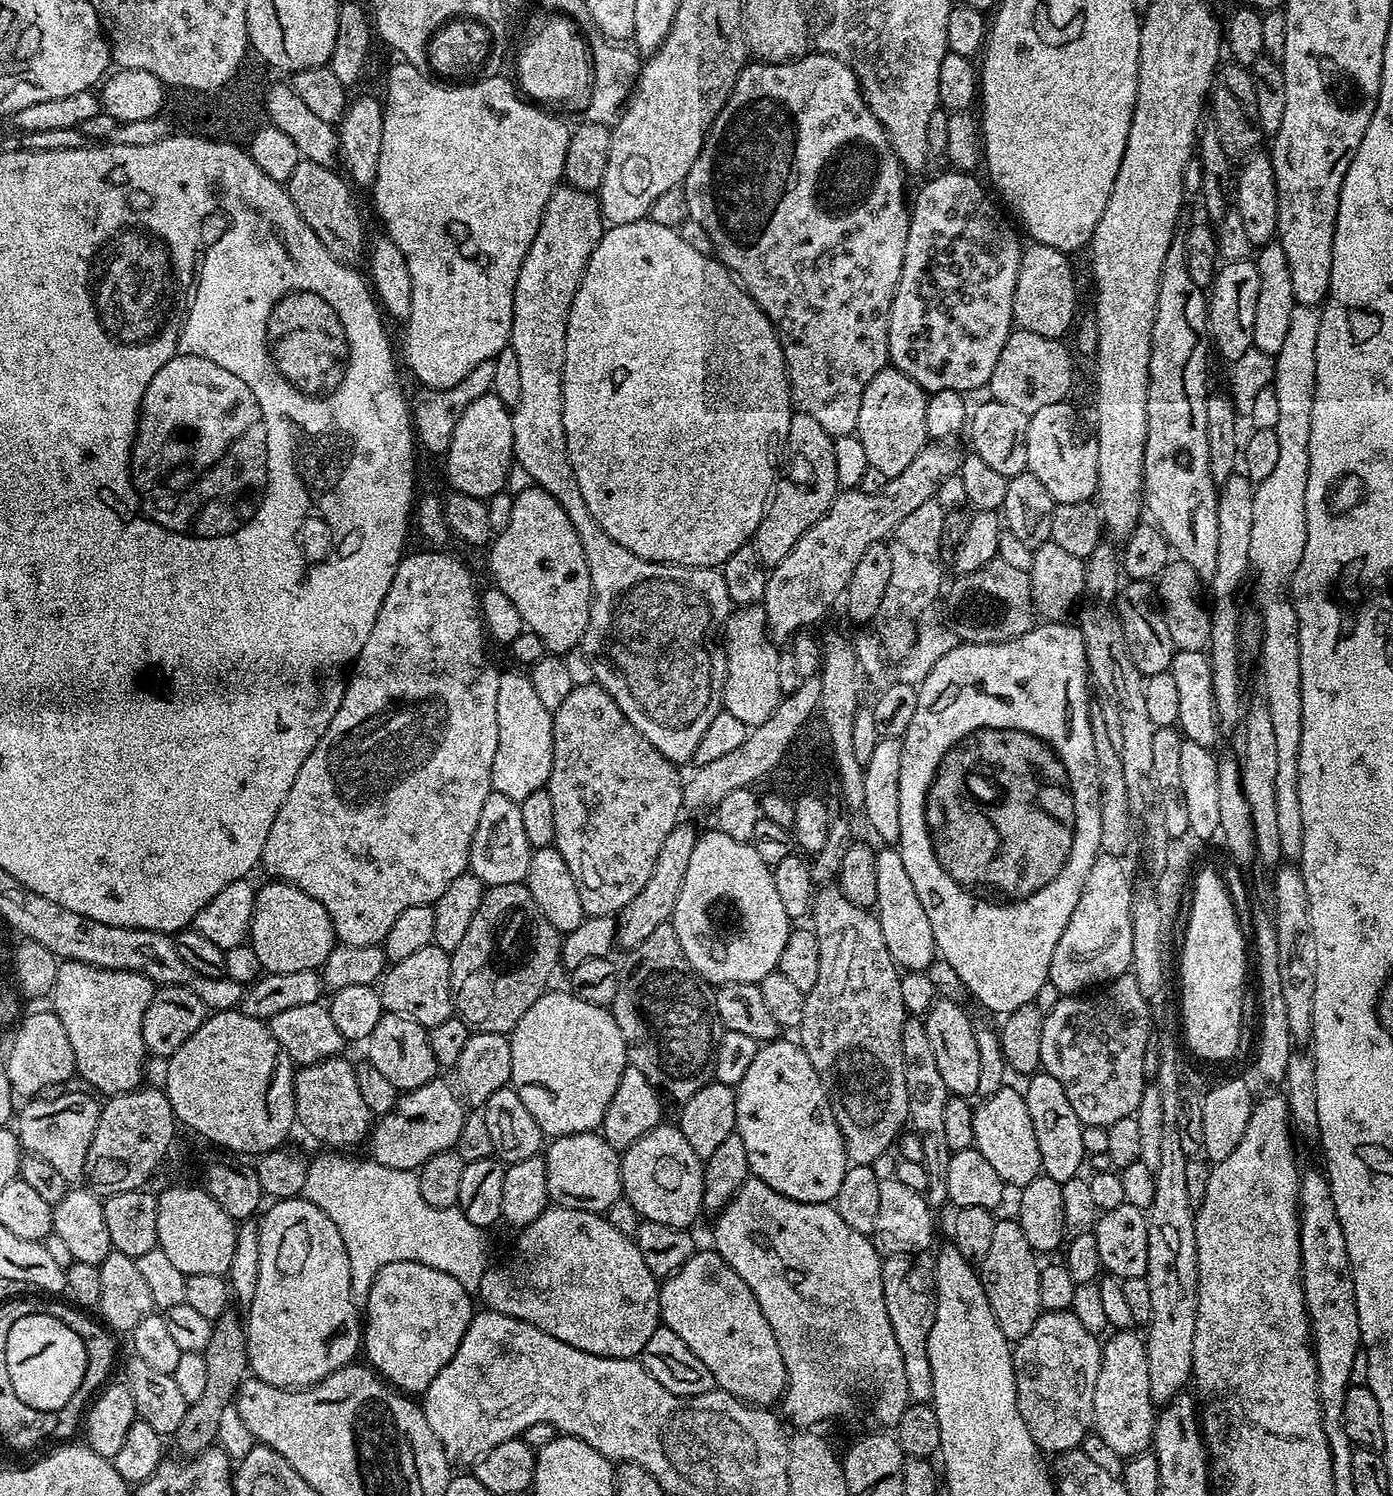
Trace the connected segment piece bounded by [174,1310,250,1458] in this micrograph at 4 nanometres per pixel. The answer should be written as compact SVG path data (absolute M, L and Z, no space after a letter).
M225 1310L212 1325L210 1342L203 1350L206 1362L206 1390L198 1402L188 1406L186 1418L182 1418L182 1426L178 1426L174 1443L181 1457L194 1458L199 1452L217 1443L218 1422L221 1421L222 1410L235 1401L236 1393L249 1375L248 1367L248 1333L245 1321L233 1310Z

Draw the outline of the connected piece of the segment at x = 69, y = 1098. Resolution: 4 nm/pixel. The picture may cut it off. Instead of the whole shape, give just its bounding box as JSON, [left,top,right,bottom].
[14,1092,101,1182]

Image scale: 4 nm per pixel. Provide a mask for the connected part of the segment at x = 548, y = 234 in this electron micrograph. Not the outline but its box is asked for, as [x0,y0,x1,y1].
[510,186,734,766]

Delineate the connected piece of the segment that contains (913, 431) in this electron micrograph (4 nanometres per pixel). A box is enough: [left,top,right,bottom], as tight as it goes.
[855,366,930,478]

